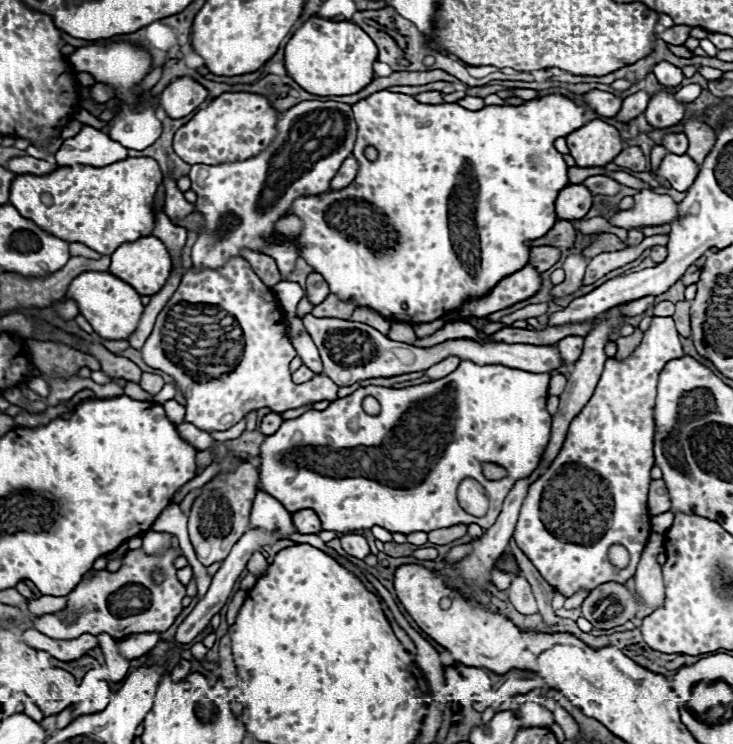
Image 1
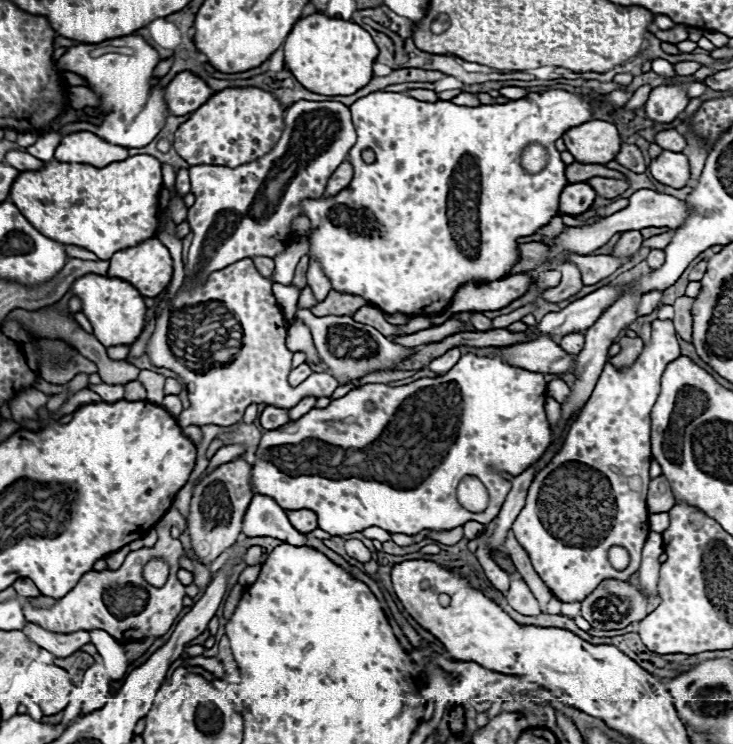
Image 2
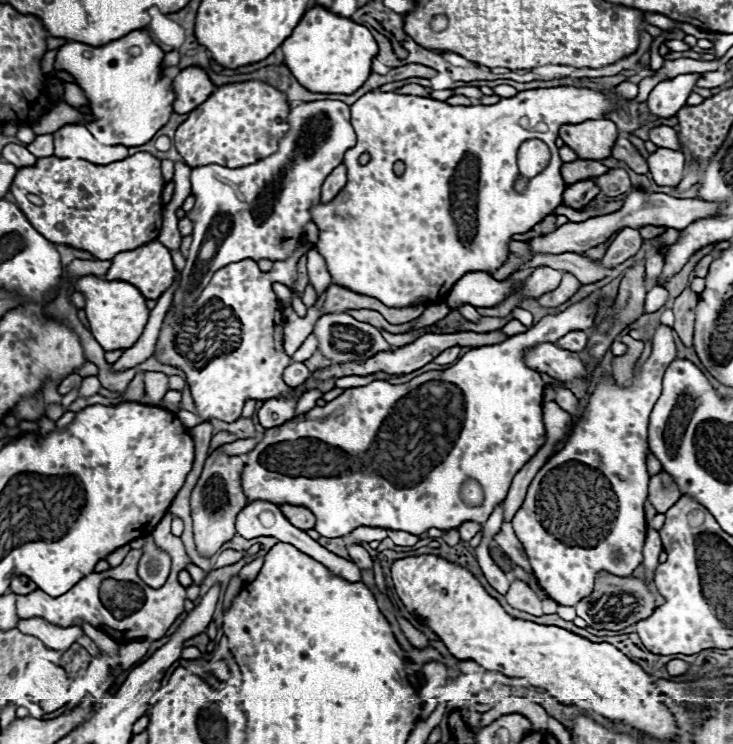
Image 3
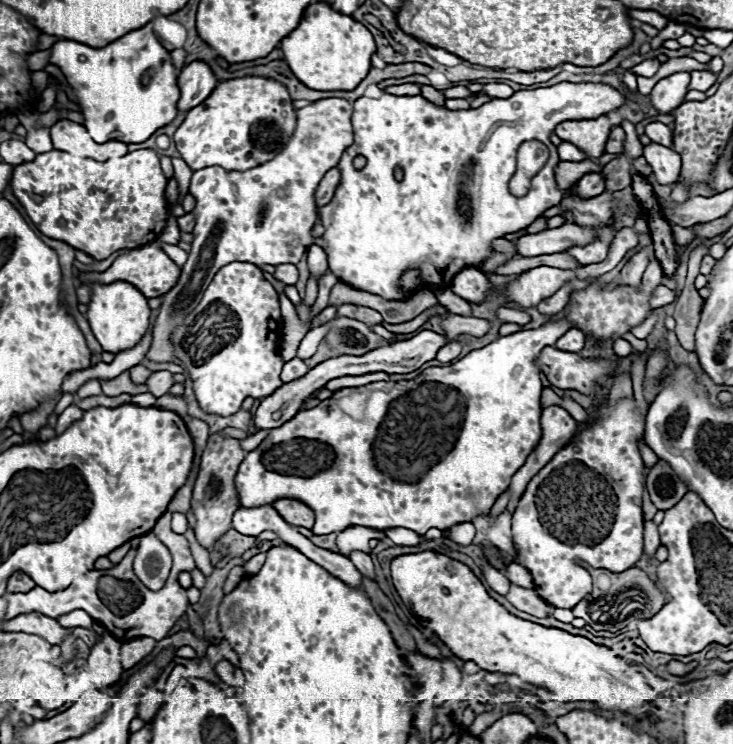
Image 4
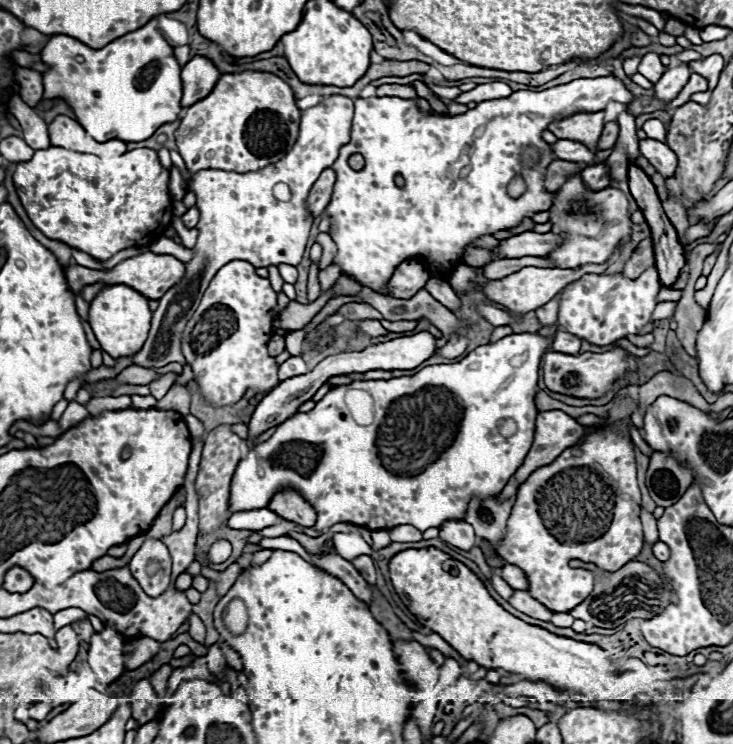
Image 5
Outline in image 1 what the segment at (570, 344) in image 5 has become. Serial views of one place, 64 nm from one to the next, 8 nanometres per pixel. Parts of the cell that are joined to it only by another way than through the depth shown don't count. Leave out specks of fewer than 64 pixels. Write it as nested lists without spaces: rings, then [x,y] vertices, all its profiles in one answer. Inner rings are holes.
[[[566,336],[558,342],[558,350],[562,354],[562,360],[566,366],[572,366],[580,354],[582,354],[582,346],[584,346],[584,338],[582,336]]]

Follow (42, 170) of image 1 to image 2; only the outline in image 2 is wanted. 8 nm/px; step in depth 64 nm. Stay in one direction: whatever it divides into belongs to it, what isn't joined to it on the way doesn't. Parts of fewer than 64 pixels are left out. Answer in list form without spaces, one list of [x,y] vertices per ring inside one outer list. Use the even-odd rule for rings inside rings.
[[[12,150],[6,154],[4,162],[8,166],[14,166],[18,172],[26,172],[26,170],[40,170],[42,168],[42,160],[30,156],[28,152],[20,152],[20,150]]]

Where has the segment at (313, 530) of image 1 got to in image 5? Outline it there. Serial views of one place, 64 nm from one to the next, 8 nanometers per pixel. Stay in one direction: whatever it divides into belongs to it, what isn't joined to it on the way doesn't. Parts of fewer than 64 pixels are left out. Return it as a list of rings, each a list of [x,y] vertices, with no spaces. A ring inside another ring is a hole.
[[[284,490],[274,494],[274,498],[268,504],[270,510],[274,510],[278,516],[282,516],[284,520],[296,522],[300,526],[314,526],[316,522],[316,512],[314,508],[294,490]]]

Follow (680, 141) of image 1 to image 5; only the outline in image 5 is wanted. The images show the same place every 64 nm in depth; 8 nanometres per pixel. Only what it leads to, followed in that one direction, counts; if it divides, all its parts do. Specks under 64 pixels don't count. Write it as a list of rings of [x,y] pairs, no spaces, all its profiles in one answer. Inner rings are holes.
[[[648,120],[642,130],[650,136],[650,138],[658,138],[658,142],[666,142],[666,126],[660,120]]]

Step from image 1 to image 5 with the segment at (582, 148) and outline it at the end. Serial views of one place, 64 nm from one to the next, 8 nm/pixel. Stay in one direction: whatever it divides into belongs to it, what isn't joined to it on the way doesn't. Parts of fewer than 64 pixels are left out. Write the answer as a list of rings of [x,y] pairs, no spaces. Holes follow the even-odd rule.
[[[604,112],[574,114],[570,118],[550,124],[550,132],[554,132],[560,140],[576,140],[592,152],[596,152],[596,144],[598,138],[602,136],[602,130],[604,130]]]

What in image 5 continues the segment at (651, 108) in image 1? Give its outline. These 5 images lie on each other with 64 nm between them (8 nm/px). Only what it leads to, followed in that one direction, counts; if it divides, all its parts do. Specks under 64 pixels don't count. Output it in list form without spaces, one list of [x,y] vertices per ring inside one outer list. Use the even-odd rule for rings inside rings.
[[[686,64],[670,68],[654,84],[654,98],[666,106],[666,102],[670,102],[670,98],[674,98],[674,94],[678,94],[678,90],[682,90],[682,86],[686,86],[688,78],[690,78],[690,70]]]

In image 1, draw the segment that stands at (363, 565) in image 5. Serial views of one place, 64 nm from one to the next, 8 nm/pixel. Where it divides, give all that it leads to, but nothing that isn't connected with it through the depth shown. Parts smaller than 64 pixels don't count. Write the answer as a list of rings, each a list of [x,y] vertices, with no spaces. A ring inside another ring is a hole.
[[[354,532],[342,534],[342,536],[340,536],[340,544],[342,544],[342,548],[344,548],[350,556],[366,558],[366,556],[370,554],[370,548],[368,548],[366,538],[360,536],[360,534],[354,534]]]

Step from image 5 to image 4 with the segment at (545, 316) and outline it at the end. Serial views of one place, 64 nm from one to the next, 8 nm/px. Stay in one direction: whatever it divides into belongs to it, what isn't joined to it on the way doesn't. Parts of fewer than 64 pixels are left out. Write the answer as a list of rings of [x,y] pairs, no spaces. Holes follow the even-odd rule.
[[[566,282],[566,284],[564,284],[560,290],[556,290],[550,298],[542,300],[542,302],[538,304],[538,310],[540,310],[542,314],[546,314],[546,316],[552,316],[552,314],[562,312],[562,308],[566,306],[566,302],[568,302],[568,298],[570,298],[570,290],[574,290],[574,288],[572,288],[572,282]]]

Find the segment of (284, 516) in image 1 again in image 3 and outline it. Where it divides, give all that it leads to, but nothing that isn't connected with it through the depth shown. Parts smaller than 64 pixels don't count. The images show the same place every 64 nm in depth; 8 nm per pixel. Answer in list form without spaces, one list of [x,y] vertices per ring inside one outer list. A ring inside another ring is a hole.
[[[254,500],[254,502],[250,502],[250,504],[248,504],[248,506],[246,506],[240,514],[238,514],[238,518],[236,518],[236,530],[238,530],[238,534],[240,534],[240,536],[244,536],[244,538],[274,536],[274,538],[278,538],[280,542],[292,544],[292,546],[296,546],[298,550],[306,552],[308,556],[316,558],[318,562],[322,562],[324,566],[328,566],[332,572],[336,572],[336,574],[344,576],[348,582],[359,582],[362,579],[361,570],[358,566],[356,566],[356,564],[352,564],[352,562],[344,560],[344,558],[340,558],[340,556],[332,554],[330,550],[326,550],[324,546],[320,546],[316,540],[312,540],[306,532],[302,532],[302,530],[298,530],[296,526],[292,526],[290,522],[286,522],[284,514],[278,510],[278,504],[272,504],[272,502],[266,502],[266,500]]]

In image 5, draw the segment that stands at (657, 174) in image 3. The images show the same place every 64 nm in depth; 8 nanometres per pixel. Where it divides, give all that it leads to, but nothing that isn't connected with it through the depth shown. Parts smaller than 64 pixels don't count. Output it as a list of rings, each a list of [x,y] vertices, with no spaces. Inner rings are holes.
[[[640,140],[640,154],[644,158],[648,158],[648,162],[656,168],[656,172],[662,178],[672,178],[674,170],[678,166],[678,158],[676,154],[662,142],[658,140]]]

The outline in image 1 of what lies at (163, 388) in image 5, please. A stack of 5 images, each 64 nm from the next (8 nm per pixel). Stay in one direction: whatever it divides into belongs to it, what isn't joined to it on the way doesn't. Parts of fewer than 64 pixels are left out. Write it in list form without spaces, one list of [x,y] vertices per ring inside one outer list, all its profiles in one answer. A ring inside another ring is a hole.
[[[144,372],[144,374],[142,374],[142,380],[140,380],[140,386],[142,386],[146,392],[150,392],[152,396],[156,396],[156,394],[162,390],[164,380],[162,380],[160,376],[156,376],[156,374]]]

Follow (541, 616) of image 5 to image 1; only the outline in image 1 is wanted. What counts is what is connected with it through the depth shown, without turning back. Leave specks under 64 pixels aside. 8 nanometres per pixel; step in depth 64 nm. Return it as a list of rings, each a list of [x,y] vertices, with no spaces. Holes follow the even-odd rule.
[[[514,578],[512,586],[508,588],[508,598],[514,604],[514,608],[522,614],[536,614],[536,600],[530,590],[530,584],[524,578]]]

